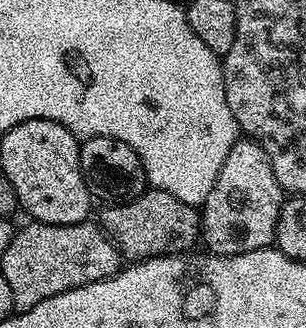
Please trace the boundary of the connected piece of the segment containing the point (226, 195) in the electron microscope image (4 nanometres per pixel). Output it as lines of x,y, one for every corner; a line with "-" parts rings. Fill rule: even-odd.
239,138
238,142
232,145
216,177
216,185
212,185
212,193
208,193
208,197
202,202
200,208
202,220
200,239
203,244
206,242
205,250
216,255
243,255
271,246
278,233
278,214
283,202
284,192
276,181
276,173
272,173
268,153
253,139

